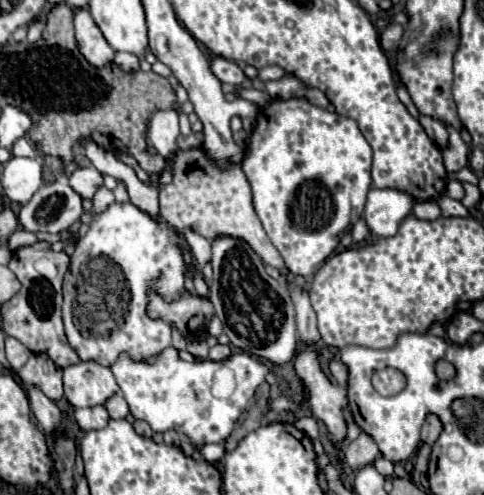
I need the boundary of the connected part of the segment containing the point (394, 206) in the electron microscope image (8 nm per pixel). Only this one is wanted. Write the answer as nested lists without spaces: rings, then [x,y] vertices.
[[[371,187],[365,203],[365,221],[369,231],[379,237],[393,237],[399,223],[411,213],[413,205],[415,199],[409,199],[405,191]]]

